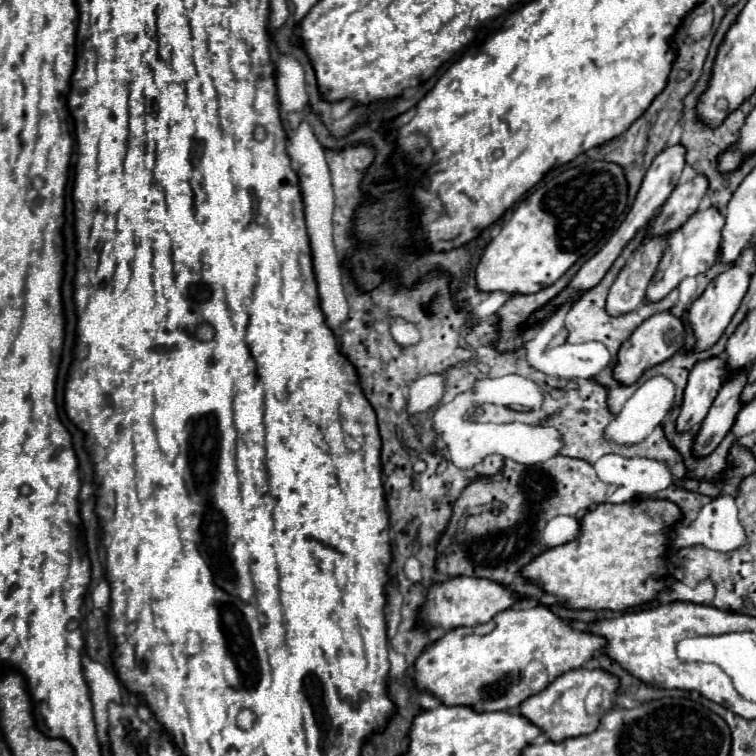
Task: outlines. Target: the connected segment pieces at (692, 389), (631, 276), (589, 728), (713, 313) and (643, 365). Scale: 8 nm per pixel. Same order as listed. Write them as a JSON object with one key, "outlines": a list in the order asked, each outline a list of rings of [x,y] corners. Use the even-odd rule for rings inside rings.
{"outlines":[[[[722,358],[704,360],[692,368],[684,388],[680,414],[676,418],[678,432],[688,432],[704,420],[722,388],[722,374],[726,374],[726,362]]],[[[658,236],[644,240],[644,244],[632,254],[632,260],[620,270],[618,278],[614,280],[608,298],[606,298],[606,312],[608,316],[620,316],[632,312],[642,300],[650,278],[664,254],[668,236]]],[[[570,670],[562,676],[558,676],[554,682],[550,682],[542,692],[532,694],[518,706],[518,714],[528,718],[534,726],[540,728],[544,736],[548,736],[550,742],[562,742],[566,738],[590,734],[598,728],[598,722],[602,714],[606,714],[612,708],[612,698],[618,694],[618,678],[614,678],[608,672],[602,670]],[[592,688],[602,690],[602,702],[598,712],[586,710],[586,696]]],[[[746,248],[742,252],[742,262],[740,266],[730,266],[724,274],[720,274],[718,278],[714,278],[714,282],[708,284],[708,288],[704,290],[704,294],[700,298],[696,298],[688,310],[688,324],[690,324],[690,330],[696,338],[694,346],[690,352],[702,352],[702,350],[708,350],[712,348],[718,338],[722,336],[724,328],[730,324],[734,312],[738,310],[746,290],[748,290],[748,284],[750,284],[750,266],[754,264],[754,250]]],[[[672,312],[654,314],[652,318],[642,322],[642,326],[638,326],[638,330],[620,346],[618,362],[616,362],[616,368],[614,368],[612,376],[622,386],[636,384],[644,370],[668,360],[674,352],[678,352],[684,346],[684,332],[686,332],[686,328],[684,328],[682,320],[678,316],[672,316]]]]}

